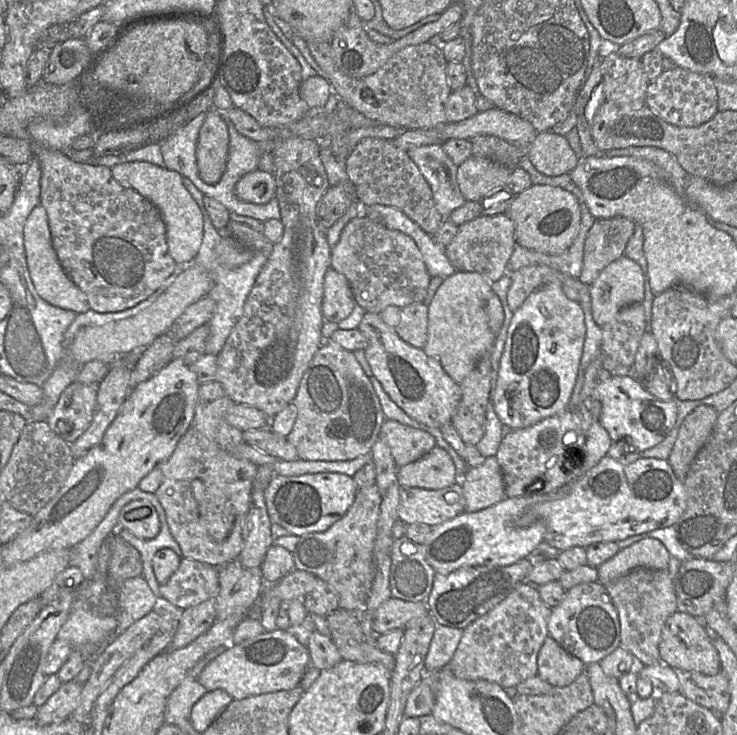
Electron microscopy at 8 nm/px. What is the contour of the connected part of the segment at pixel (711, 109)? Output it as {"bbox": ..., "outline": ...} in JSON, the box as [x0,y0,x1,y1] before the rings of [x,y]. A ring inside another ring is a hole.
{"bbox":[646,67,718,127],"outline":[[[680,67],[663,71],[657,79],[649,82],[646,105],[670,124],[679,127],[700,126],[710,121],[718,112],[718,95],[714,78]]]}

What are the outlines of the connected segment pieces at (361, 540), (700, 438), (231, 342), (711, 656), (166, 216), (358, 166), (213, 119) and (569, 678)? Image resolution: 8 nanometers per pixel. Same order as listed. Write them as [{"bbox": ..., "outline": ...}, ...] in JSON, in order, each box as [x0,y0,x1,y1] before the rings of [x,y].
[{"bbox":[293,484,382,612],"outline":[[[376,484],[359,488],[348,511],[323,532],[305,534],[293,551],[295,568],[306,571],[330,585],[338,597],[338,609],[361,612],[374,579],[374,541],[382,494]]]},{"bbox":[667,405,718,481],"outline":[[[700,405],[682,421],[667,459],[680,481],[685,480],[691,463],[712,433],[718,414],[711,406]]]},{"bbox":[215,136,331,419],"outline":[[[299,136],[278,140],[277,146],[270,153],[275,166],[275,197],[279,203],[284,230],[247,296],[241,317],[217,355],[215,381],[222,385],[234,402],[257,408],[272,419],[294,401],[306,370],[323,344],[322,301],[325,273],[331,267],[331,248],[327,242],[326,229],[320,227],[316,219],[318,203],[329,188],[317,140]]]},{"bbox":[659,611,721,675],"outline":[[[675,611],[666,620],[660,637],[659,654],[661,662],[681,674],[695,671],[705,675],[715,675],[721,670],[719,654],[706,629],[699,623],[698,618],[686,612]]]},{"bbox":[112,161,203,265],"outline":[[[146,161],[115,165],[112,175],[120,185],[135,190],[158,208],[166,225],[167,245],[173,260],[187,265],[193,262],[202,243],[203,217],[197,203],[185,188],[182,175]]]},{"bbox":[346,139,443,237],"outline":[[[393,139],[361,140],[346,160],[346,171],[362,205],[381,204],[399,209],[432,237],[440,228],[443,219],[435,206],[429,184],[407,151],[398,148]]]},{"bbox":[196,108,230,184],"outline":[[[215,108],[206,113],[196,145],[199,175],[208,184],[222,178],[228,157],[230,135],[226,121]]]},{"bbox":[537,636,586,687],"outline":[[[546,636],[537,656],[537,674],[553,687],[572,683],[586,666],[567,652],[551,636]]]}]

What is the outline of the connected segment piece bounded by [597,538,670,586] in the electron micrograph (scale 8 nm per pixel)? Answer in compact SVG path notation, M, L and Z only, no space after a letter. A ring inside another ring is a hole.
M645 538L620 549L613 557L597 567L598 581L602 585L637 568L666 570L670 554L657 539Z

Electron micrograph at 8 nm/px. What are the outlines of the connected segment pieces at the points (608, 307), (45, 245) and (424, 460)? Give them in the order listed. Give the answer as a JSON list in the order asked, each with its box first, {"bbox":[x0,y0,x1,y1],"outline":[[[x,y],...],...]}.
[{"bbox":[589,256,644,327],"outline":[[[621,256],[607,265],[589,286],[592,316],[599,327],[624,307],[644,299],[644,275],[632,259]]]},{"bbox":[24,204,90,314],"outline":[[[40,204],[32,209],[24,225],[24,248],[31,280],[42,299],[77,314],[90,309],[86,295],[70,279],[59,262],[53,247],[47,213]]]},{"bbox":[397,446,456,490],"outline":[[[435,446],[419,460],[397,469],[401,487],[438,490],[456,483],[456,467],[449,453]]]}]

